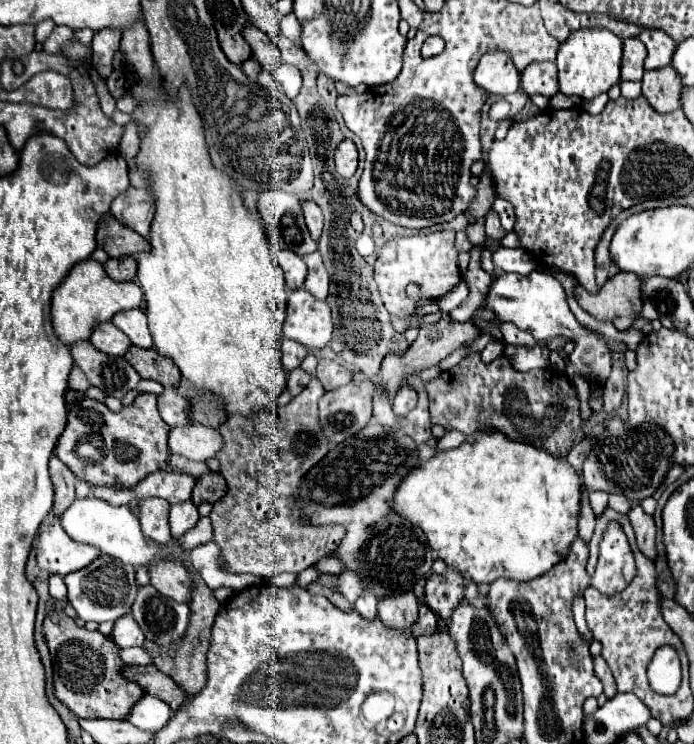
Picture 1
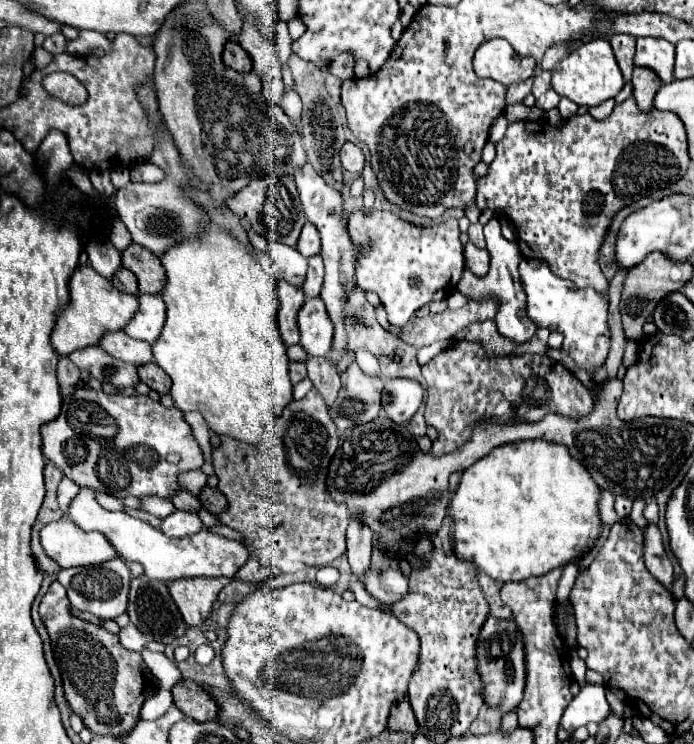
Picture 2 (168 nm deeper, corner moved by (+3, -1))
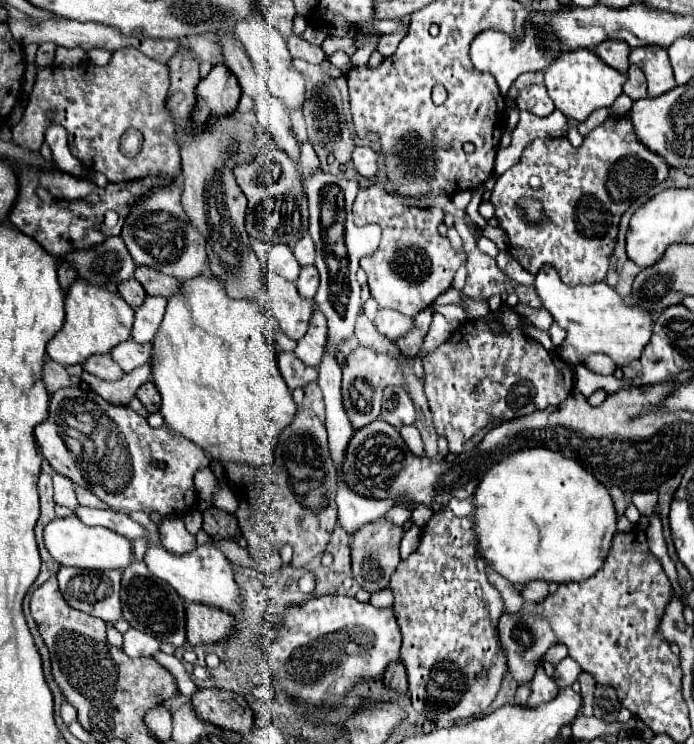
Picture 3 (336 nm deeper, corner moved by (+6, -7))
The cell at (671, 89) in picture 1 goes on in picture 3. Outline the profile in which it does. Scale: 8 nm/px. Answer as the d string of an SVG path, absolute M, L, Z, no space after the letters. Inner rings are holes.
M630 66L630 70L628 70L628 80L624 84L624 94L628 94L634 102L648 96L646 78L644 78L644 72L638 66Z

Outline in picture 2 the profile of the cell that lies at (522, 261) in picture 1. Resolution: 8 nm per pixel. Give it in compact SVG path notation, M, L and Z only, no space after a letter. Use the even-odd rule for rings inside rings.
M471 242L465 244L463 248L463 256L465 256L465 264L467 264L467 270L473 274L473 276L484 276L490 266L490 254L486 248L475 248Z

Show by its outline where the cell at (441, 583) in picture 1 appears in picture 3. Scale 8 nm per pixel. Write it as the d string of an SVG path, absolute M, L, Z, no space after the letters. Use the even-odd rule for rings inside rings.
M450 508L434 514L422 530L416 552L396 568L390 588L394 594L392 610L402 630L402 662L414 710L440 726L452 726L458 718L486 714L506 674L504 654L500 654L500 640L492 620L492 614L502 614L504 602L498 590L488 584L484 560L476 550L476 538L472 538L472 518L456 518Z

